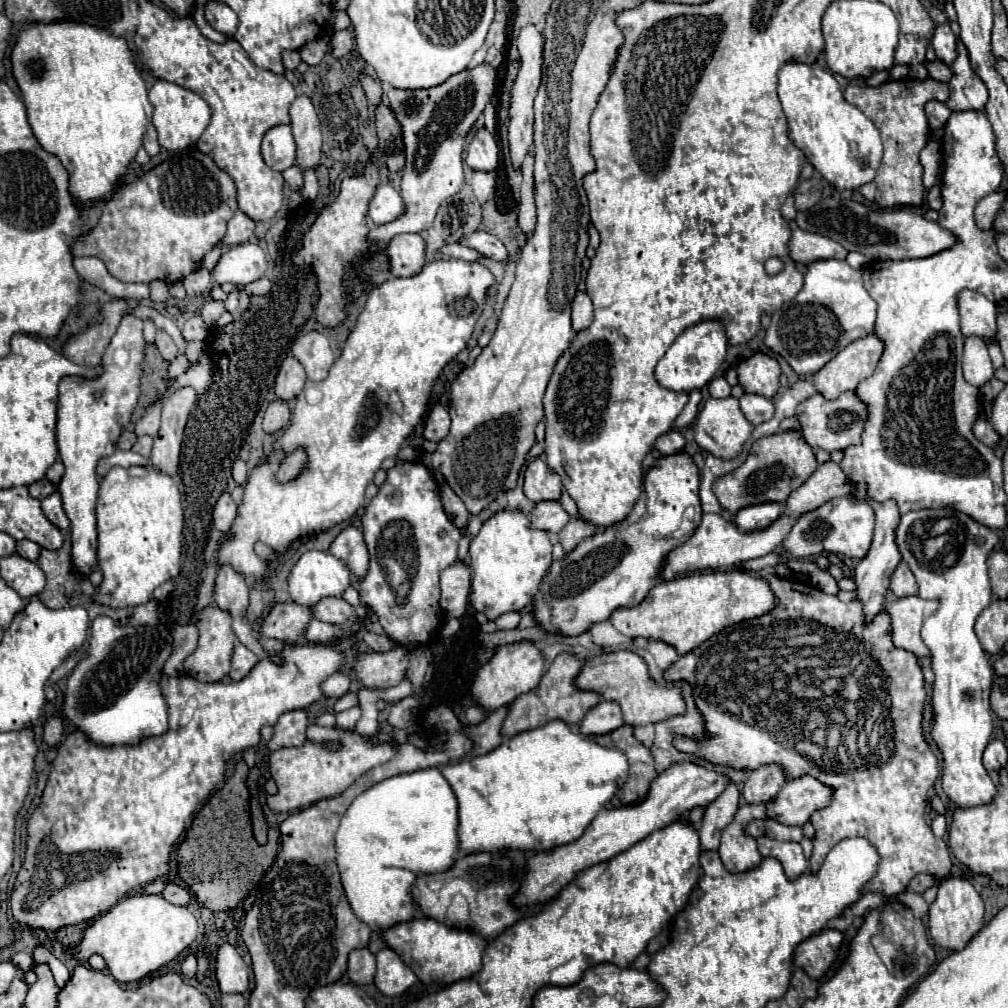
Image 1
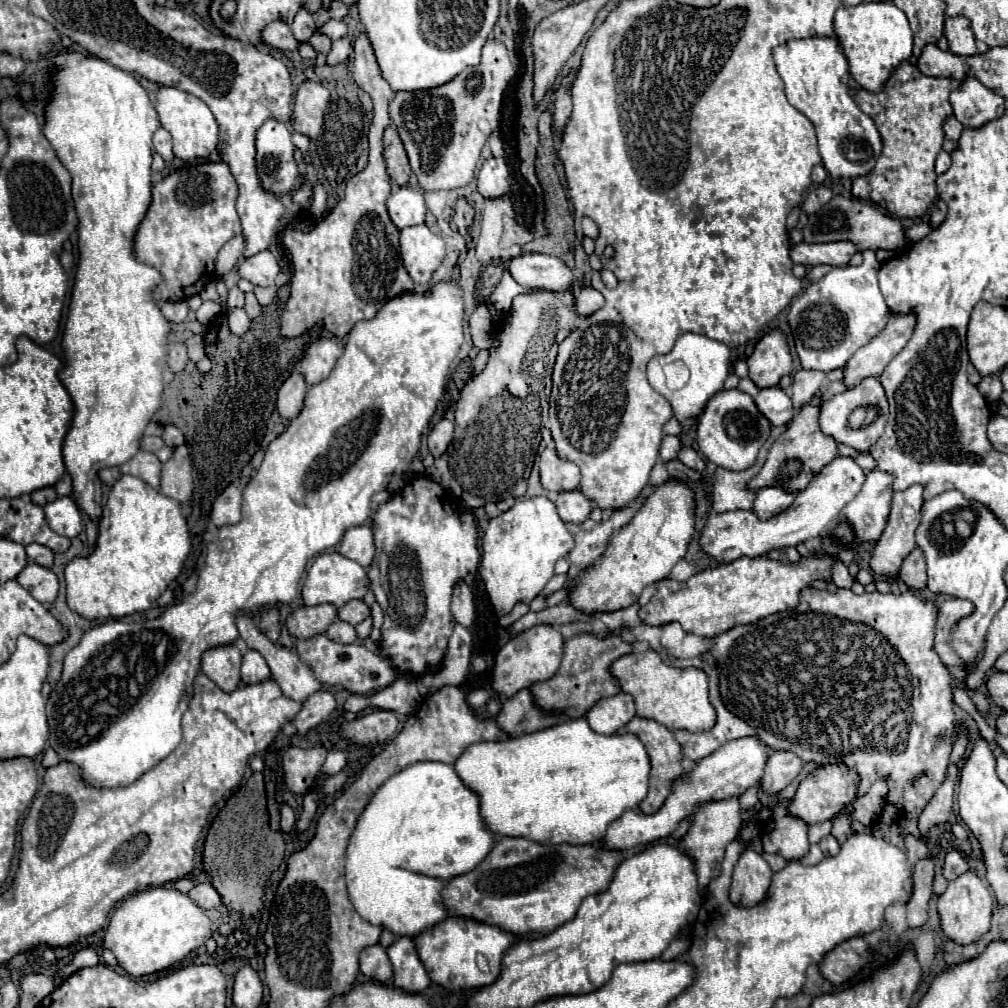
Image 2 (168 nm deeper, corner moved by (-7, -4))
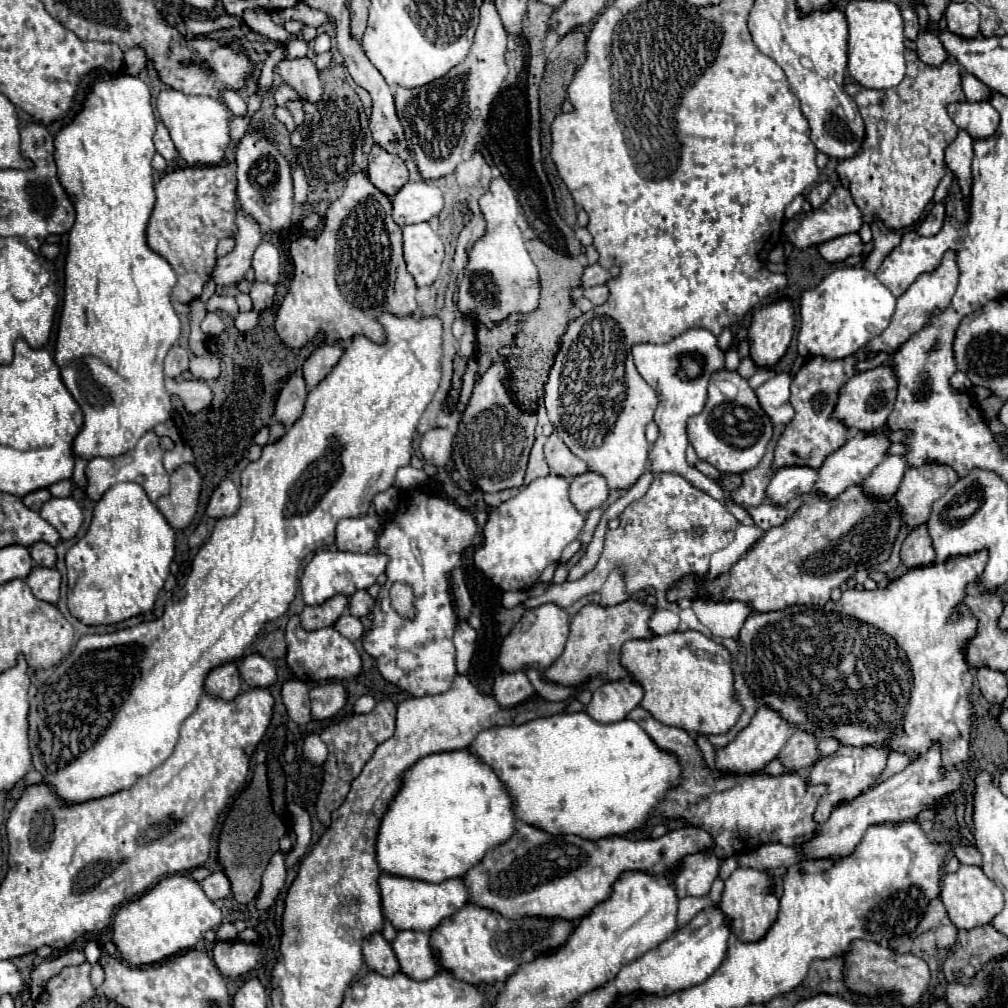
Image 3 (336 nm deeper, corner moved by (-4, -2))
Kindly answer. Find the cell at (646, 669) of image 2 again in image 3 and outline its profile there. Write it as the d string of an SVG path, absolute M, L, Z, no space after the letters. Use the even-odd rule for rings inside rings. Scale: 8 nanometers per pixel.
M695 630L629 640L621 648L621 664L645 690L641 706L663 724L707 736L729 732L743 712L735 696L731 660L733 656L723 644Z

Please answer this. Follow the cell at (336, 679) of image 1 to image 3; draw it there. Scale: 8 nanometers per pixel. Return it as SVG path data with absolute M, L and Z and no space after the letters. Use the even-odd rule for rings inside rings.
M287 680L281 688L283 704L295 724L309 724L311 722L311 708L309 708L309 690L307 684L301 680Z

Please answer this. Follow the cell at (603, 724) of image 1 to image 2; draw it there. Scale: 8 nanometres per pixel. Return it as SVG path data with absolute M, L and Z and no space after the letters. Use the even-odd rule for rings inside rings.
M616 694L612 698L602 698L598 704L594 704L586 720L592 730L598 734L614 734L618 728L628 724L636 716L634 712L634 700L630 694Z

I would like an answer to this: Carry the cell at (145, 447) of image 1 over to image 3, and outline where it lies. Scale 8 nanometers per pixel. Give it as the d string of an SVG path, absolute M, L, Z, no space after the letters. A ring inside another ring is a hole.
M177 444L173 450L165 452L165 456L163 456L163 464L169 474L175 472L179 466L185 466L191 462L193 462L193 450L185 444Z

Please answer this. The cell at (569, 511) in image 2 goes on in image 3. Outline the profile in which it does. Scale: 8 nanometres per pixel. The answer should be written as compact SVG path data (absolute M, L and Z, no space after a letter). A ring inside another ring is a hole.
M585 472L573 478L569 496L573 504L577 504L579 512L589 512L593 508L599 508L607 500L609 486L607 486L605 476L597 472Z

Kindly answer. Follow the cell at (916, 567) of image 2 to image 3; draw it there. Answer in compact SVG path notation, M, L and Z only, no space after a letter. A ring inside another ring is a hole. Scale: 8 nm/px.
M921 524L909 532L901 546L901 562L907 568L913 568L917 564L931 564L935 560L935 550L931 544L931 536L927 530L927 524Z

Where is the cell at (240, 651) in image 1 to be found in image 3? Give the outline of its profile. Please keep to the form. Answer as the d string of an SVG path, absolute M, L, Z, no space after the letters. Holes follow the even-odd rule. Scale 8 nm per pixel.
M249 654L247 658L243 658L239 662L239 672L251 688L269 688L277 680L275 666L259 654Z

